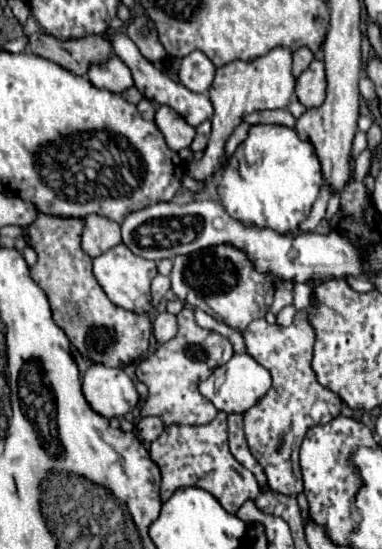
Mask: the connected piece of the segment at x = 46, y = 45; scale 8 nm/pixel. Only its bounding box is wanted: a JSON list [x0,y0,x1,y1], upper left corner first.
[30,32,112,76]

